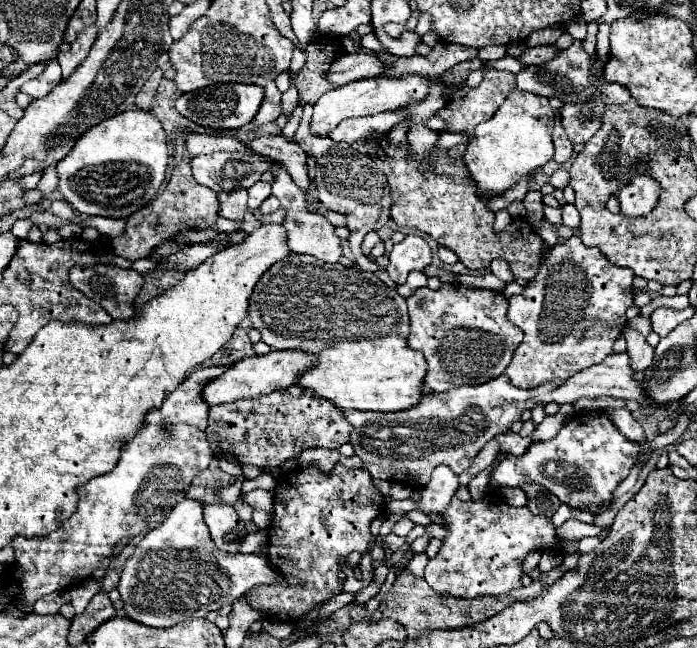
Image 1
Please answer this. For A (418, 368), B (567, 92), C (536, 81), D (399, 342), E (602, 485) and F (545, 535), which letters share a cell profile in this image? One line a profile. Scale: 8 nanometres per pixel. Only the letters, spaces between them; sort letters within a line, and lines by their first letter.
A D
B C
E
F

